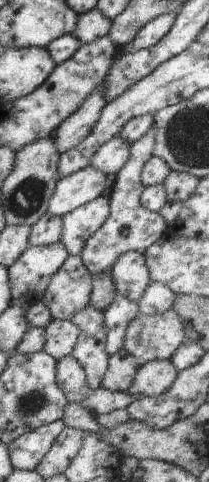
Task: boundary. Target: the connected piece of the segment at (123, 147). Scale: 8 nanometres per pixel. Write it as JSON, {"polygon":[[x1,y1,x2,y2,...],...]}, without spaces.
{"polygon":[[113,136,97,149,95,156,91,158,91,165,106,176,116,175,129,158,129,148,131,144,123,142,119,136]]}

